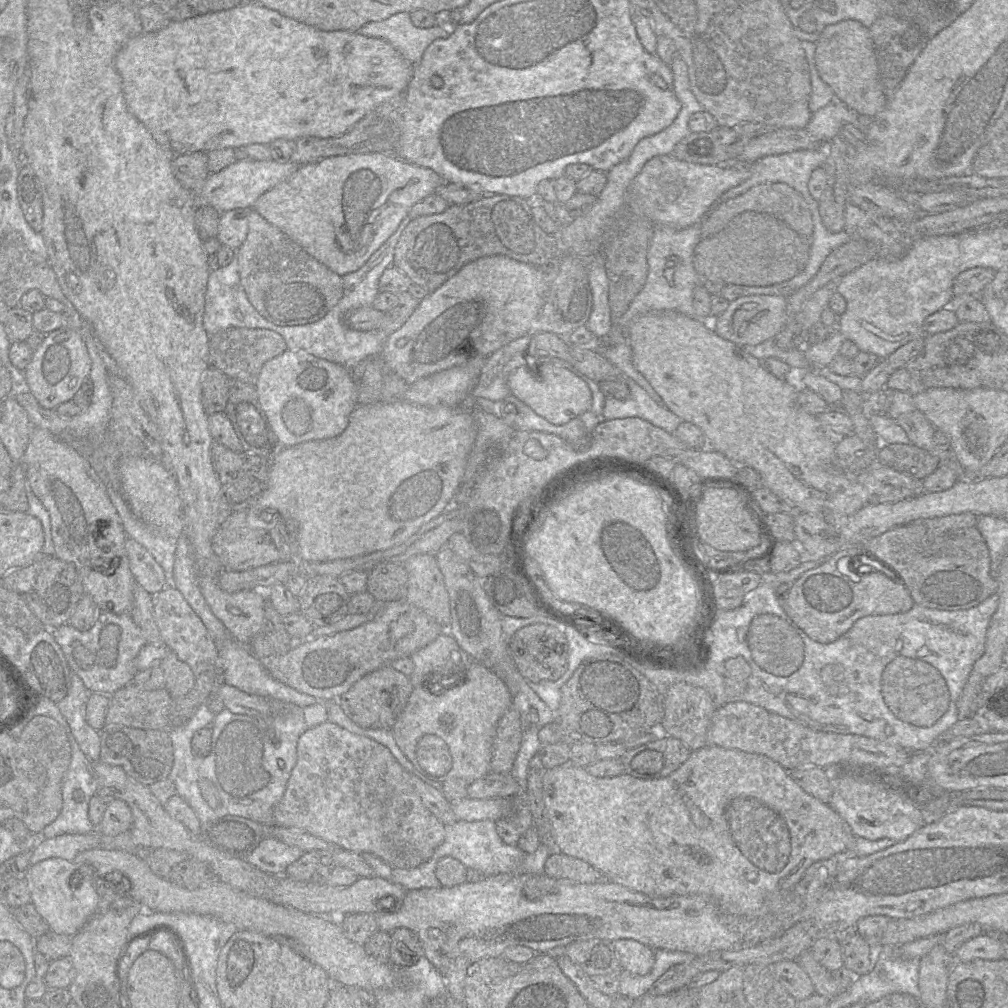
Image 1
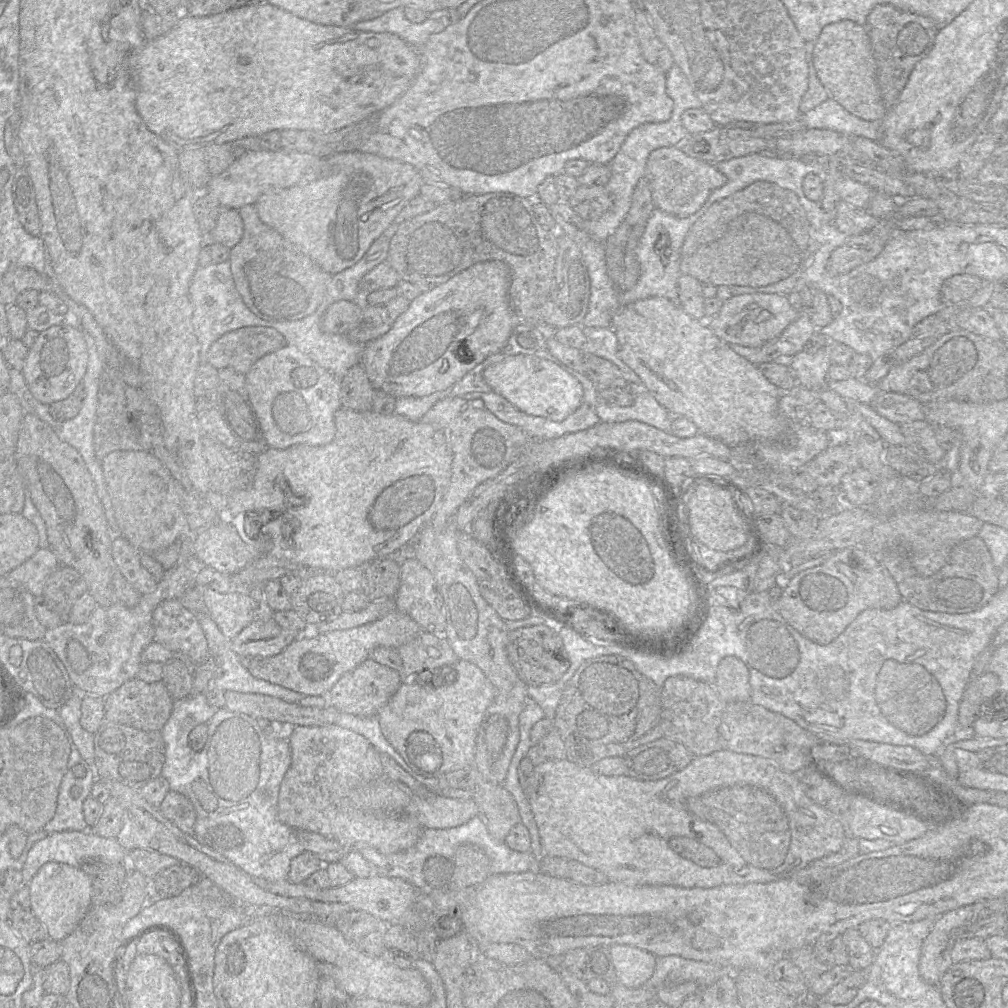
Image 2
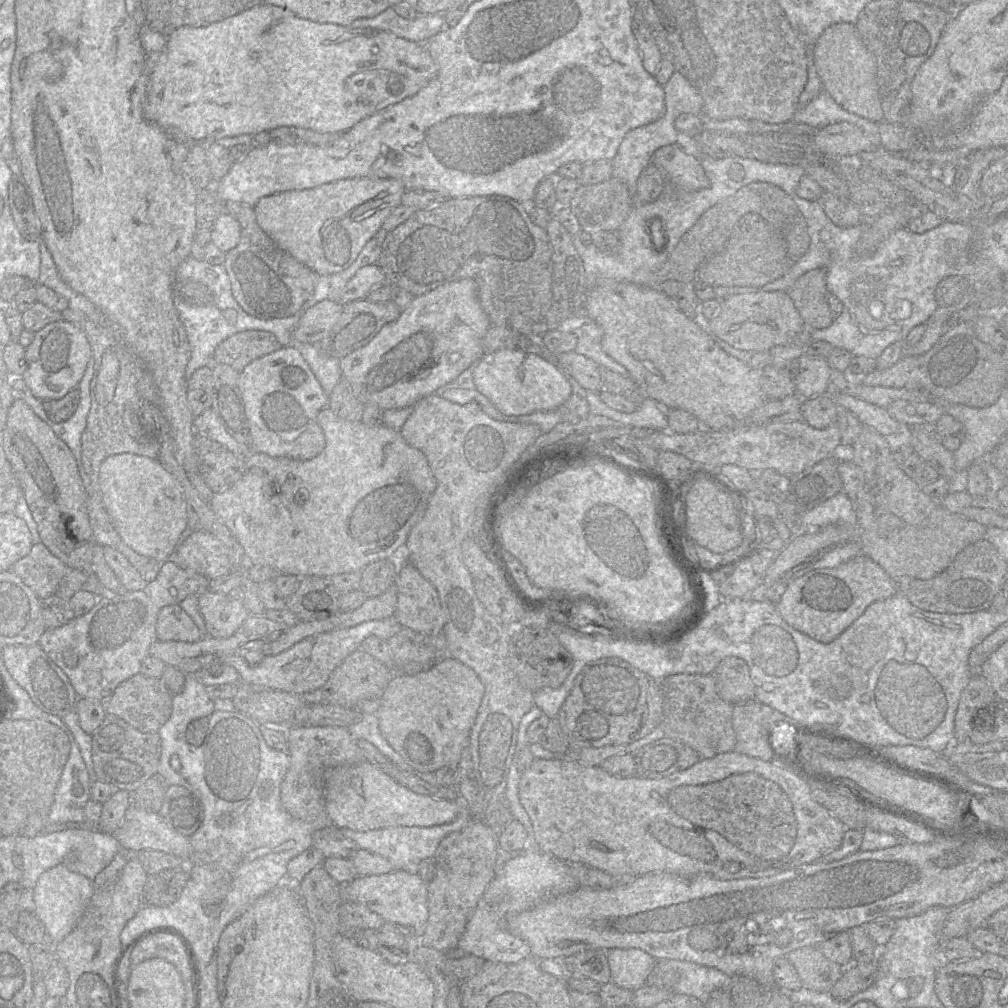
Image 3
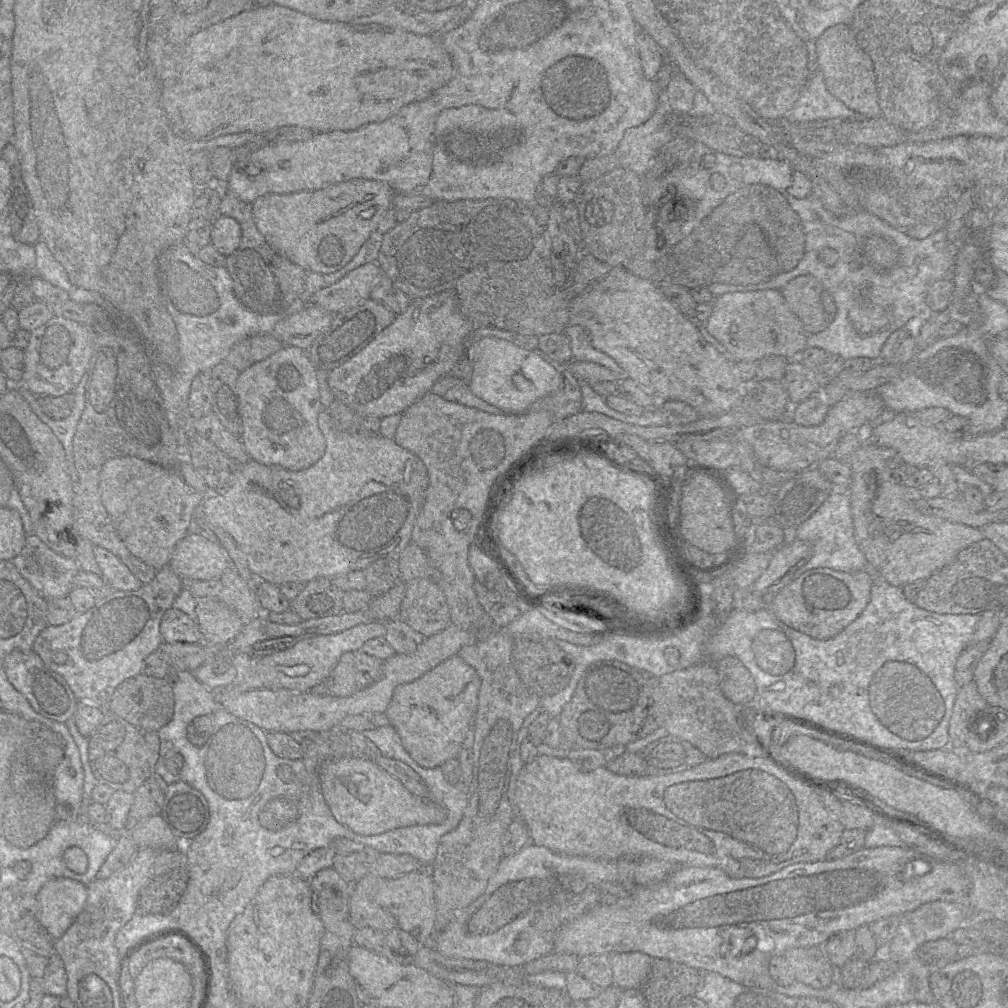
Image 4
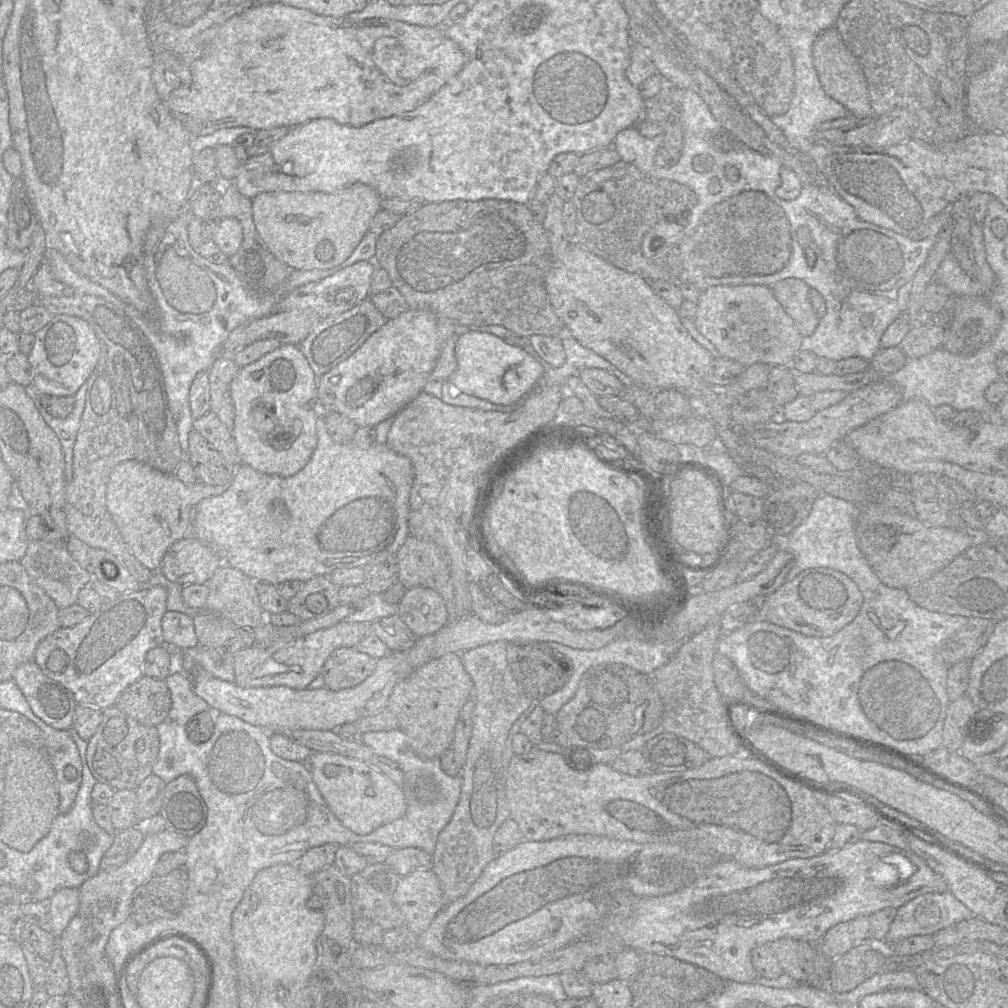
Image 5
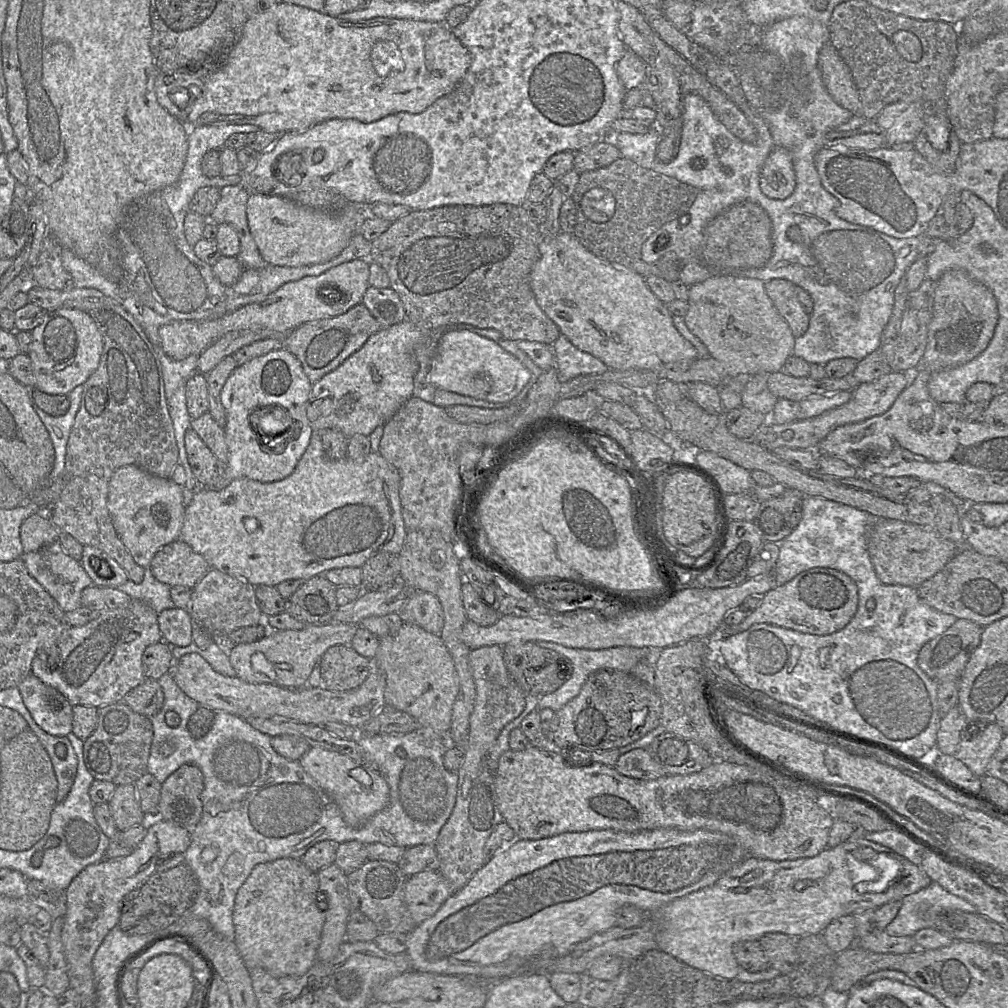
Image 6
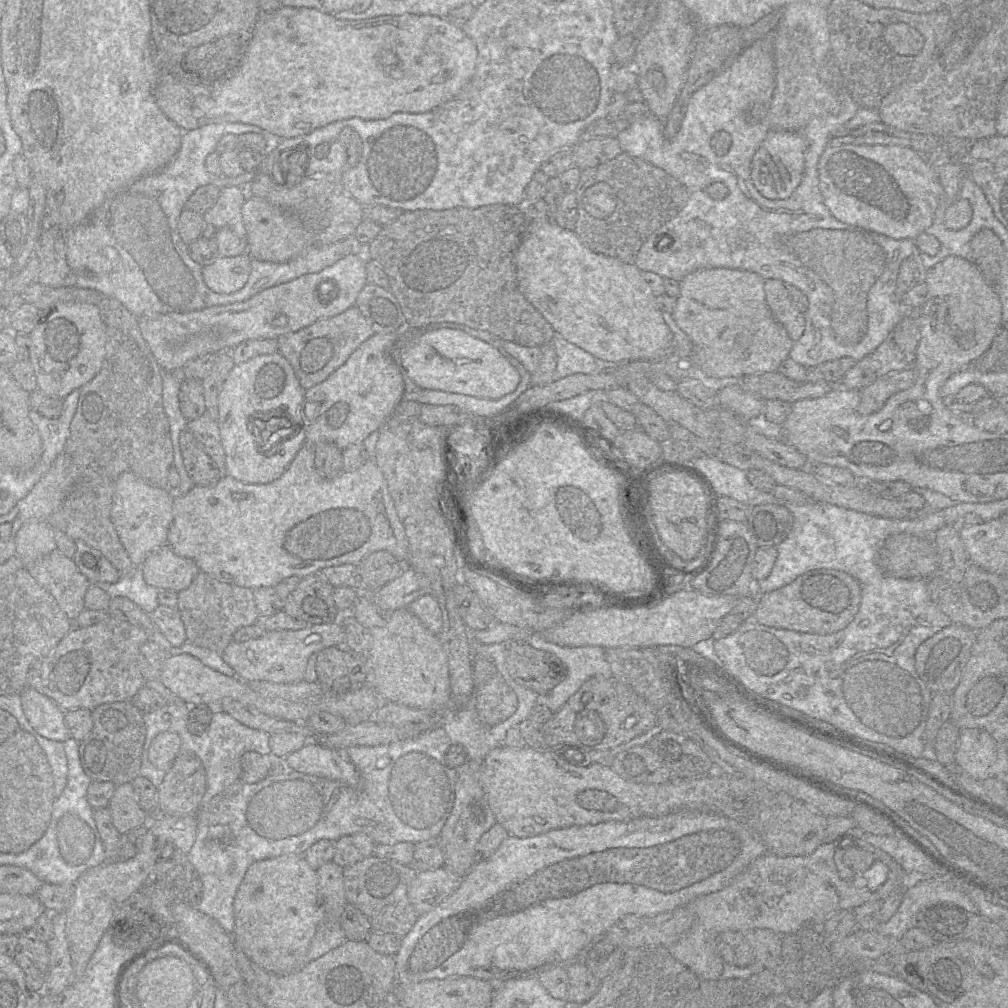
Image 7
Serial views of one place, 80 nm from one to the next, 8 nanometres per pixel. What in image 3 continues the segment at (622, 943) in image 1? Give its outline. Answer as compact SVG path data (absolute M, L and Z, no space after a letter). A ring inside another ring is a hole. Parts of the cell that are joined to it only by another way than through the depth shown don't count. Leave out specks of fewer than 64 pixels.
M614 948L607 951L611 978L619 987L636 991L648 983L656 959L638 948Z

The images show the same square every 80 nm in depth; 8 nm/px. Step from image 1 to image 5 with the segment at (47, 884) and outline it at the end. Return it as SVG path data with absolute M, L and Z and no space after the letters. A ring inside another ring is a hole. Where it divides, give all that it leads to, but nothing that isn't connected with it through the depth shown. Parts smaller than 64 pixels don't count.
M63 888L58 890L47 902L48 929L57 938L66 929L79 908L79 890Z

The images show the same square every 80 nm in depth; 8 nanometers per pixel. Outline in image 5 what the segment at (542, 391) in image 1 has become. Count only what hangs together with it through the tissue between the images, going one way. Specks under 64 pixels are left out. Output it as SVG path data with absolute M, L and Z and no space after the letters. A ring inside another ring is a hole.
M468 331L456 337L457 367L448 381L461 392L498 405L513 405L535 387L543 374L543 367L518 346L505 343L488 333Z

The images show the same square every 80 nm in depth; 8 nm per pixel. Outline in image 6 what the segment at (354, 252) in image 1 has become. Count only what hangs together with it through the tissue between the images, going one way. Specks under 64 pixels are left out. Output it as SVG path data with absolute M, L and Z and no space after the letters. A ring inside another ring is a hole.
M250 194L246 206L250 233L261 257L270 265L300 267L322 264L338 256L349 244L353 236L367 218L368 208L357 204L347 204L341 211L330 213L305 207L280 196Z

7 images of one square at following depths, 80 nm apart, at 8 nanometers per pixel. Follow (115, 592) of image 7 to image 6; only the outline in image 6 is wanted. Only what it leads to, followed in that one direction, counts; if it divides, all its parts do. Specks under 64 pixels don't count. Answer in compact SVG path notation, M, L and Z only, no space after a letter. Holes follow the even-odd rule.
M145 568L142 582L128 580L117 589L128 594L131 599L146 603L157 613L175 607L170 597L171 587L158 581L149 568Z

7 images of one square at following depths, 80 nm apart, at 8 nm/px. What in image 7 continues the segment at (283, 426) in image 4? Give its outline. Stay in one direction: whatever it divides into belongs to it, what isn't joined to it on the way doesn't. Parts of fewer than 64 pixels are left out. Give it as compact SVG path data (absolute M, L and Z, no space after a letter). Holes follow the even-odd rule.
M275 352L273 354L255 356L246 362L235 365L234 368L232 369L232 371L230 372L228 378L226 379L226 381L223 385L222 391L219 395L219 417L218 417L217 423L218 423L218 427L220 430L222 446L224 448L225 455L226 455L226 469L225 469L225 472L223 475L232 476L235 479L242 481L244 483L248 483L248 484L267 484L267 483L271 483L271 482L277 480L280 476L282 476L283 473L285 472L285 470L289 467L291 462L294 460L297 453L303 447L304 443L306 442L304 426L302 425L301 429L299 430L299 428L297 426L294 426L292 424L292 420L291 420L291 418L293 418L293 416L298 416L298 410L299 410L300 417L303 422L301 408L302 408L302 403L305 398L305 393L306 393L306 390L304 390L302 388L302 386L300 385L292 366L279 352ZM277 408L281 408L282 410L284 410L285 412L283 412L283 411L280 411L280 412L284 416L287 416L287 428L288 429L286 429L286 431L284 432L286 437L284 436L283 442L278 442L277 444L272 445L270 447L268 447L268 441L267 441L267 445L265 446L265 450L264 450L264 446L261 446L256 440L253 439L253 431L257 431L259 433L258 421L265 420L265 418L266 418L265 416L267 415L267 413L271 412L271 411L276 411L275 409L277 409Z

